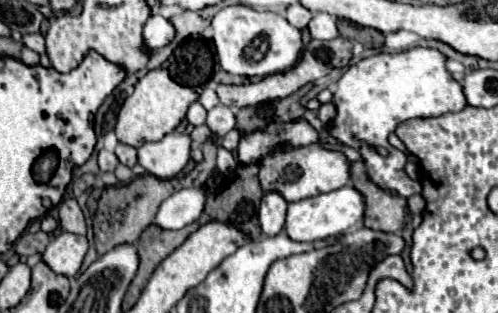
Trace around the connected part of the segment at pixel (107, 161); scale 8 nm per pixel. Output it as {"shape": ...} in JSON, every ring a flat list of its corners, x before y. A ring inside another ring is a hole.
{"shape":[[100,149,100,153,98,153,98,167,100,167,100,171,114,171,118,163,120,161,118,161,118,157,114,153,110,153,106,149]]}

